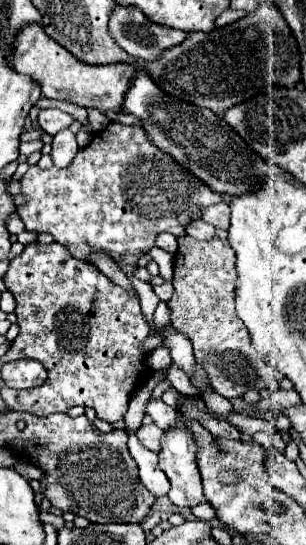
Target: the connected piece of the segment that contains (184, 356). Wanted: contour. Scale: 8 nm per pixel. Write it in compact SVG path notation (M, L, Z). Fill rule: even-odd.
M170 329L166 343L170 345L170 351L172 351L172 363L176 367L180 367L190 381L194 381L196 361L194 361L194 353L192 353L192 345L190 345L188 337L180 335L176 329Z

